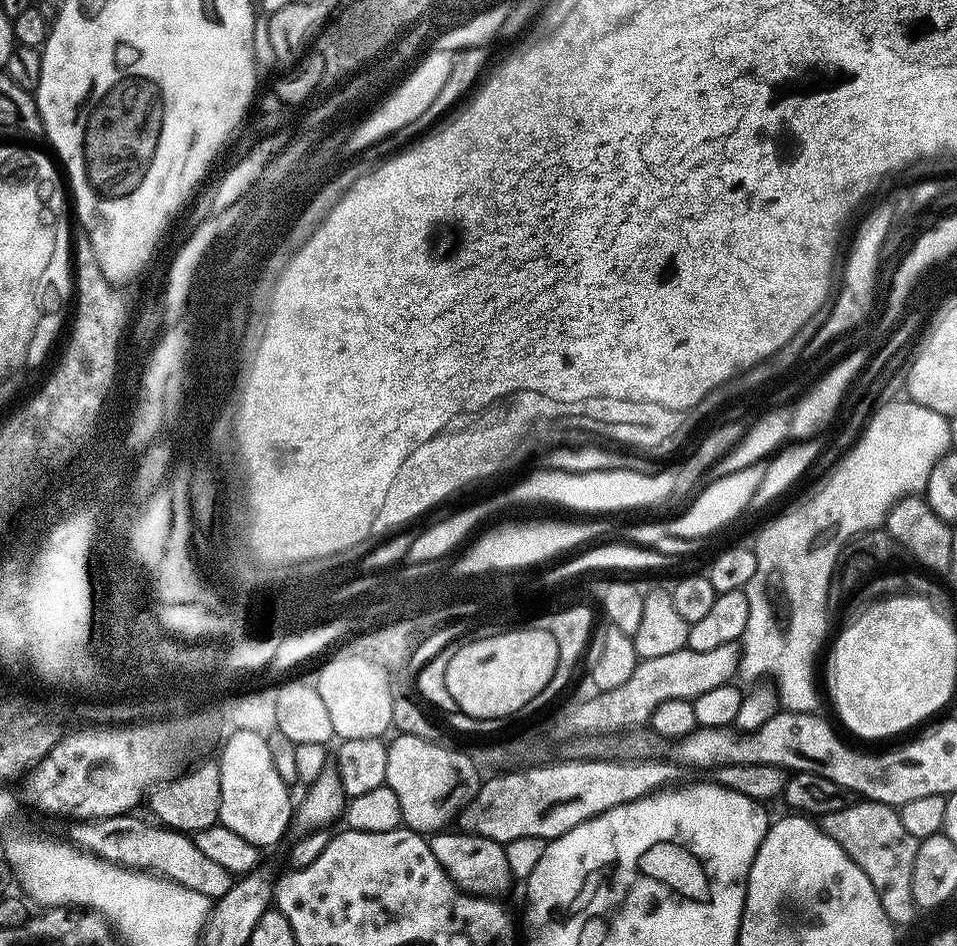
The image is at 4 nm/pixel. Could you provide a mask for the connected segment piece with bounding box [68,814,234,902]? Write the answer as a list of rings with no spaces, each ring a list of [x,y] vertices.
[[[136,814],[123,816],[107,816],[104,820],[78,820],[69,823],[68,836],[73,845],[81,852],[96,856],[100,860],[109,860],[121,868],[131,868],[137,872],[146,872],[173,880],[178,886],[186,886],[186,890],[198,890],[198,894],[206,894],[215,902],[230,890],[234,882],[233,873],[226,870],[218,862],[206,858],[202,850],[198,850],[195,839],[182,832],[173,832],[159,823],[147,824],[139,820]]]

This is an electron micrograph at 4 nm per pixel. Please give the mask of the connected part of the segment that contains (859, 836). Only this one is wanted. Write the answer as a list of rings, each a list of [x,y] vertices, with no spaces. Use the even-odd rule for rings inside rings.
[[[866,799],[856,803],[845,808],[842,814],[823,817],[824,832],[834,838],[834,842],[838,842],[844,853],[870,878],[882,902],[882,910],[886,910],[893,925],[908,924],[918,915],[912,900],[912,875],[920,841],[904,829],[899,811],[893,805]]]

